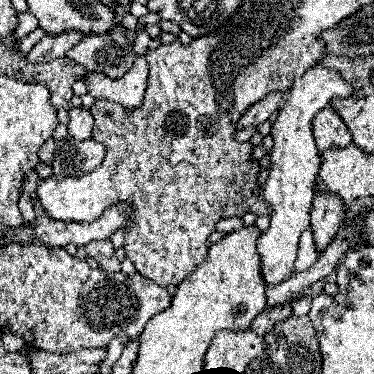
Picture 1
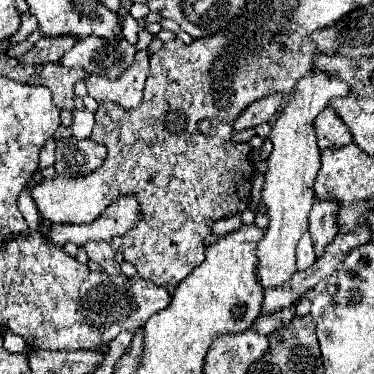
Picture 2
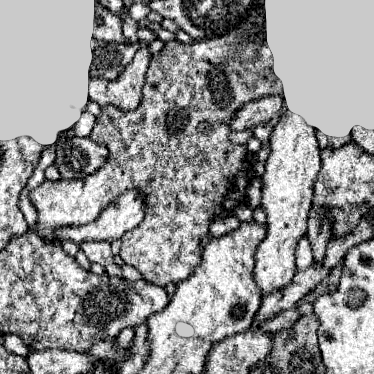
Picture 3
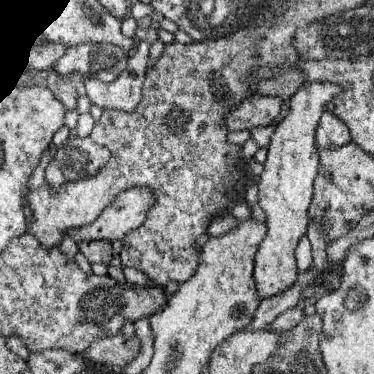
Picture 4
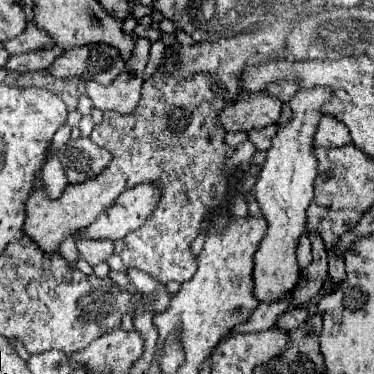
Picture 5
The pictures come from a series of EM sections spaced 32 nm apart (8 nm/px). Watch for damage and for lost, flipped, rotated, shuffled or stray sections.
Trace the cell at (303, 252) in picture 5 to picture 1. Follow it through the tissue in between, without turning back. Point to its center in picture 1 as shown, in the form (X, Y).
(308, 254)

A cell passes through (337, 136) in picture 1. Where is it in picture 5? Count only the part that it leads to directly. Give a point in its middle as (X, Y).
(331, 133)

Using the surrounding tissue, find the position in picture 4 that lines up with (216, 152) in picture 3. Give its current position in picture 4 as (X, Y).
(216, 152)

